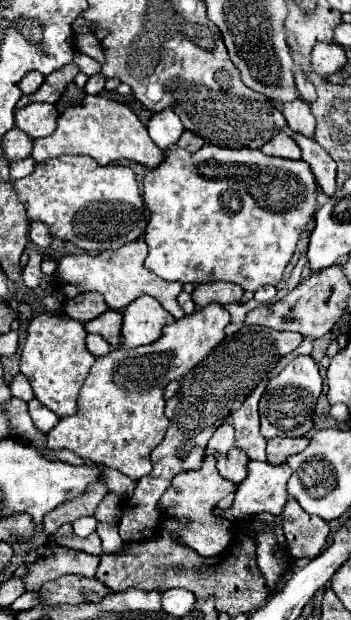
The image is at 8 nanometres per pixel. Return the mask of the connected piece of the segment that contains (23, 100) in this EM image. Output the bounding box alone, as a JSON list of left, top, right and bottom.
[16,63,78,109]

